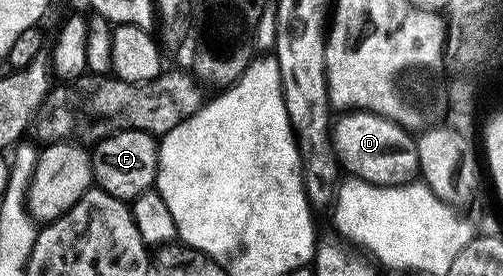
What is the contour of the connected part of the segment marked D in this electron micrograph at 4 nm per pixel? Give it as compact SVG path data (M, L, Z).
M350 111L333 122L332 140L338 164L351 169L353 176L369 185L405 187L419 176L418 147L415 138L394 121L378 113Z

